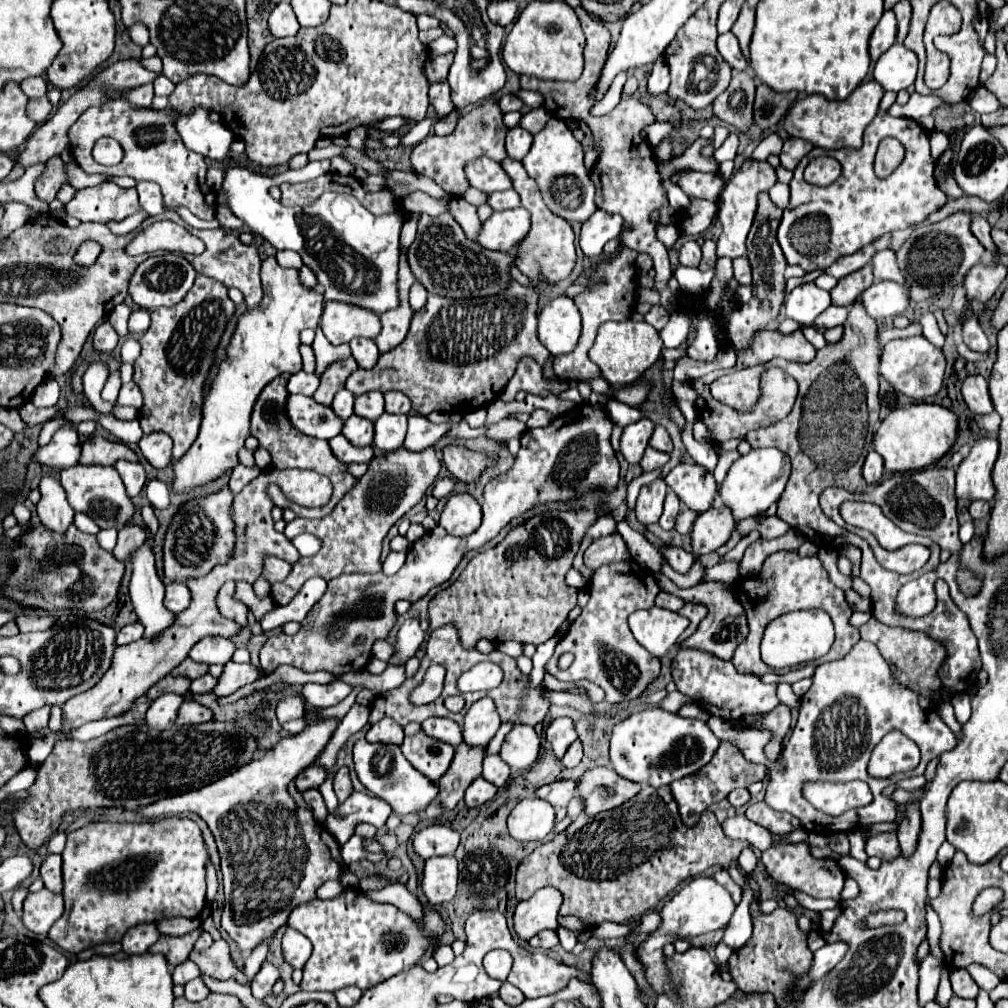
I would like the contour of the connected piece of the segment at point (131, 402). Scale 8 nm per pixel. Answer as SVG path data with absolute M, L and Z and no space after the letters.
M129 382L129 384L123 384L121 386L121 392L119 392L119 398L117 398L117 404L119 406L133 406L133 408L141 408L143 404L143 396L141 396L141 390L135 382Z

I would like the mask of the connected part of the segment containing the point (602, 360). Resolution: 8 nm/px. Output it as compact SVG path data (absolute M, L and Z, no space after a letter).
M629 318L627 322L605 322L603 326L599 326L595 344L589 350L589 358L601 368L601 374L609 384L623 386L635 382L649 366L653 366L653 362L661 354L661 348L663 342L659 338L659 332L651 324L647 324L645 320L637 322Z

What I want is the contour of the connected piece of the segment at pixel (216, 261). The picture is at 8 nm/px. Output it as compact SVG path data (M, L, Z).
M215 228L215 230L199 230L199 238L205 242L205 252L199 254L199 272L203 276L215 278L221 284L225 284L227 288L239 288L245 296L247 308L255 308L259 306L259 302L263 300L263 288L261 288L261 278L259 278L259 270L261 270L261 258L257 248L245 246L233 232L225 232L223 228Z

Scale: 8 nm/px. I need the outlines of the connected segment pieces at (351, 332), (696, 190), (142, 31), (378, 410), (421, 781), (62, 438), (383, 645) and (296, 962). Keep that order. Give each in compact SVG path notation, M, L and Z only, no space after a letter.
M325 302L321 330L331 344L343 344L357 336L377 338L381 322L375 312L359 306L351 306L347 302Z
M691 172L679 180L679 186L687 196L713 198L713 202L719 200L723 184L725 182L719 174L703 174L703 172Z
M135 24L131 30L129 30L129 36L131 40L137 44L137 46L147 46L149 44L149 32L143 24Z
M367 392L355 398L355 414L367 420L377 420L385 412L383 408L383 394L381 392Z
M359 738L353 748L353 760L361 784L371 794L385 800L397 814L409 814L421 810L437 796L437 786L411 766L403 756L401 748L395 744L379 744L379 742L371 744L365 738Z
M74 424L70 427L61 427L54 437L44 447L41 447L31 456L33 462L49 466L49 468L67 468L79 462L81 441Z
M379 640L379 642L375 642L375 644L373 644L373 656L375 656L375 658L389 660L389 658L391 658L391 654L393 654L393 648L391 648L391 644L389 644L389 642Z
M287 928L283 936L283 952L285 952L285 960L293 968L303 968L311 956L311 942L303 934Z

